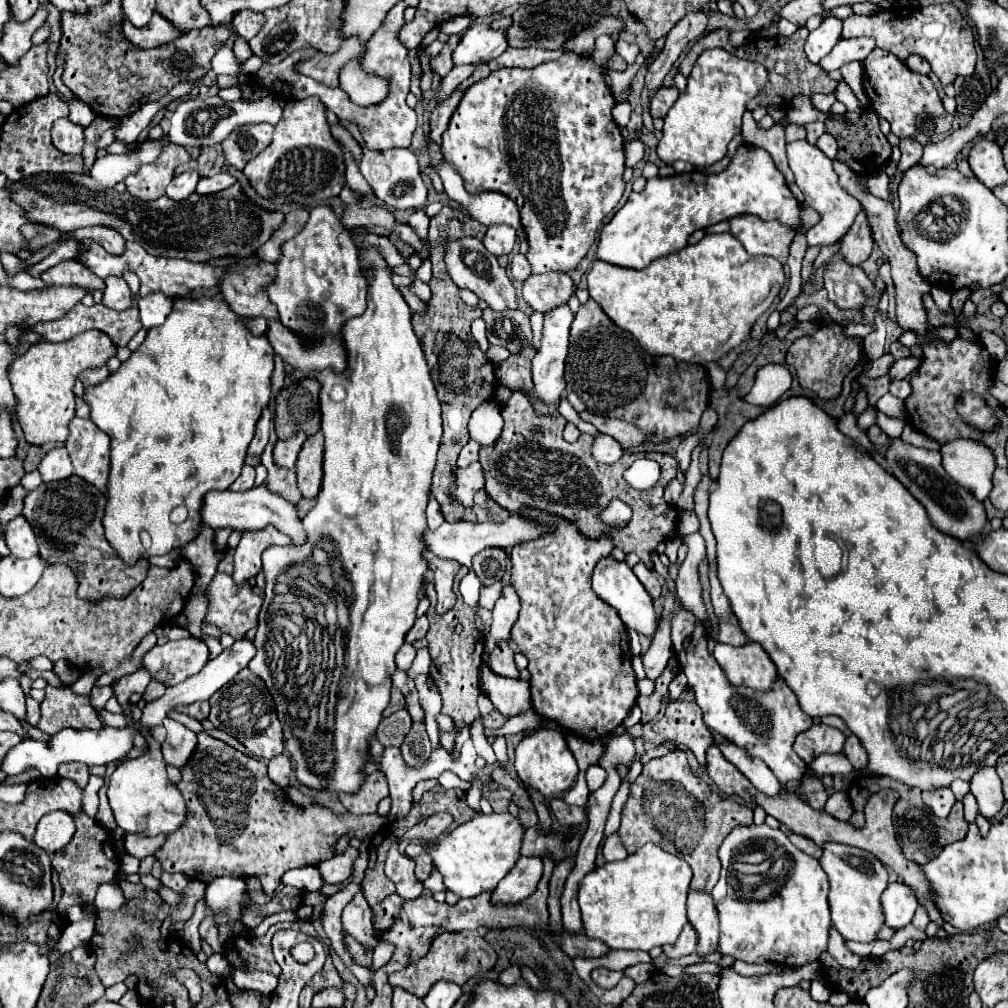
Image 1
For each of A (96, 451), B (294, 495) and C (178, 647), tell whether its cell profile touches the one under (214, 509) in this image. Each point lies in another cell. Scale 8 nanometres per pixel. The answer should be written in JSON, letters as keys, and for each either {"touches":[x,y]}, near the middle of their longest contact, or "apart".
{"A":"apart","B":{"touches":[279,494]},"C":"apart"}

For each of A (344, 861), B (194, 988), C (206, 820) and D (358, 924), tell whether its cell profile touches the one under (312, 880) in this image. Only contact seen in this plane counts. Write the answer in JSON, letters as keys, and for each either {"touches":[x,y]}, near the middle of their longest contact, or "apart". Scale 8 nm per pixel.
{"A":{"touches":[321,873]},"B":"apart","C":{"touches":[296,868]},"D":"apart"}

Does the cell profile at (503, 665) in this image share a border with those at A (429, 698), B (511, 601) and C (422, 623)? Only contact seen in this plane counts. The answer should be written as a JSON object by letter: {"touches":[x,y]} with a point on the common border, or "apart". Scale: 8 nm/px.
{"A":"apart","B":{"touches":[499,640]},"C":"apart"}

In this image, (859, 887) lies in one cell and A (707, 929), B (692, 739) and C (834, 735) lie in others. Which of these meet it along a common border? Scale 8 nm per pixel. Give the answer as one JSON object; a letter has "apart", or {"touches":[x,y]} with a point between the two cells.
{"A":"apart","B":"apart","C":"apart"}

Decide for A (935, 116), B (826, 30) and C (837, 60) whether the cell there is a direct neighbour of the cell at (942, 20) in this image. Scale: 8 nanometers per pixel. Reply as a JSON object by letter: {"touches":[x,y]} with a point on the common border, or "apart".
{"A":{"touches":[890,53]},"B":{"touches":[841,29]},"C":{"touches":[862,36]}}

